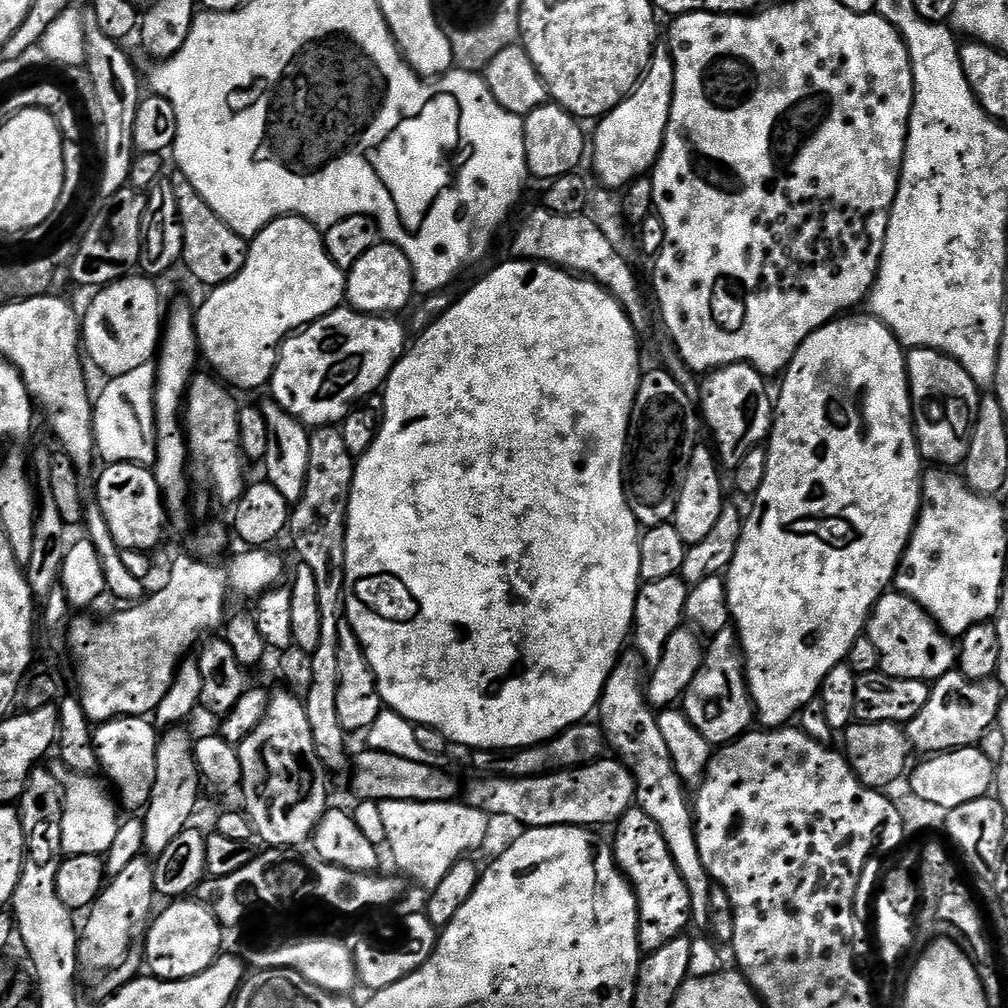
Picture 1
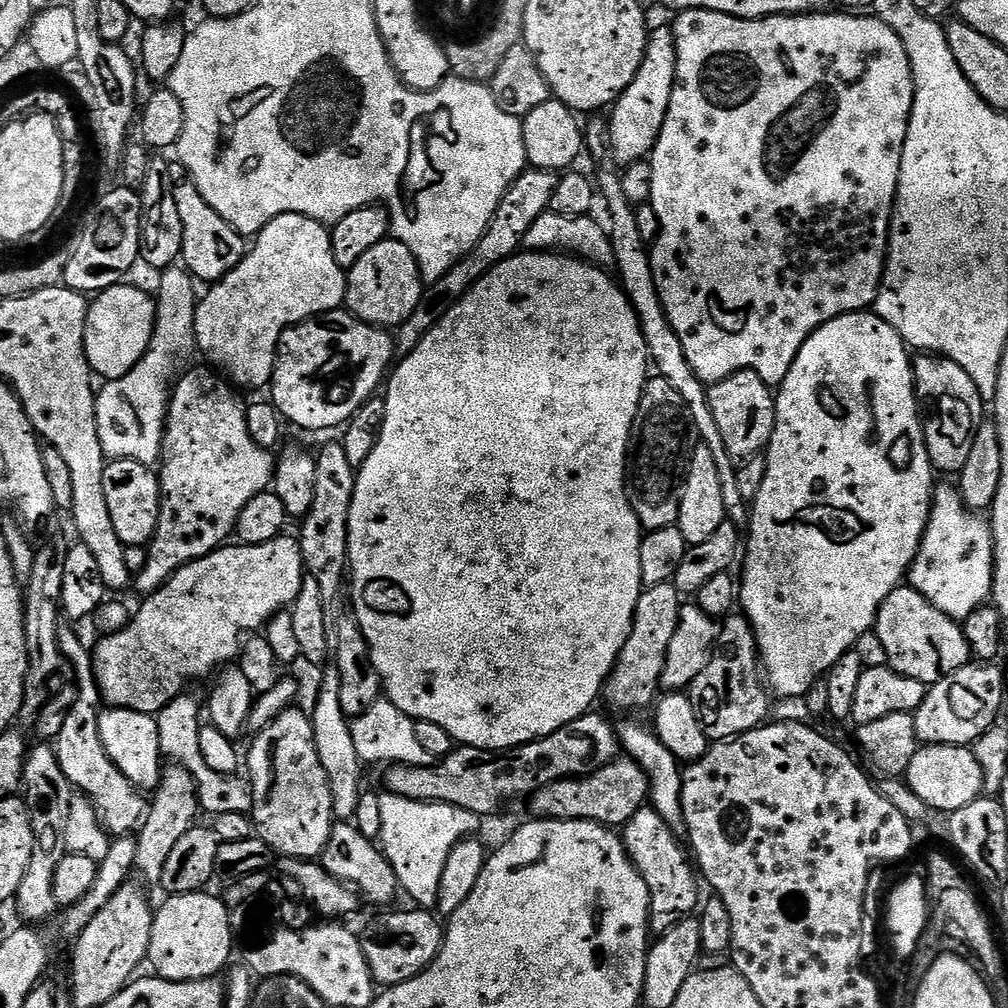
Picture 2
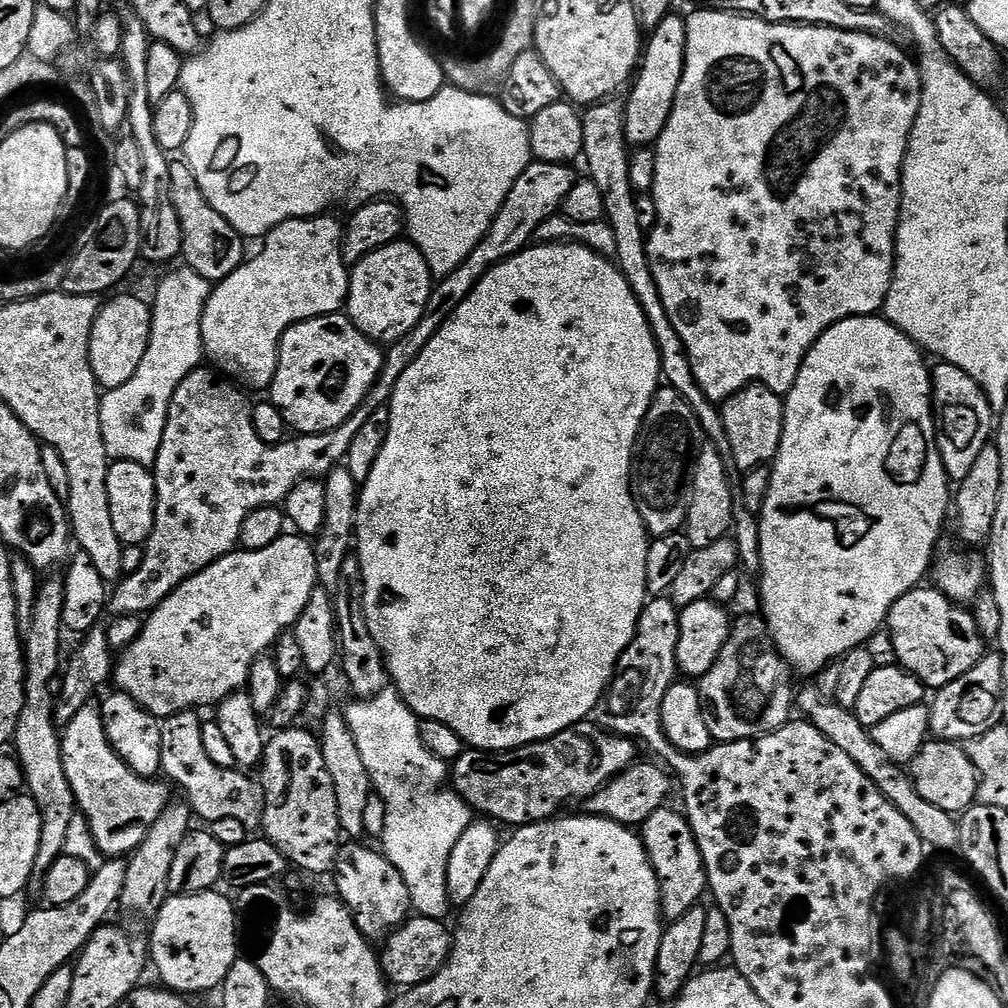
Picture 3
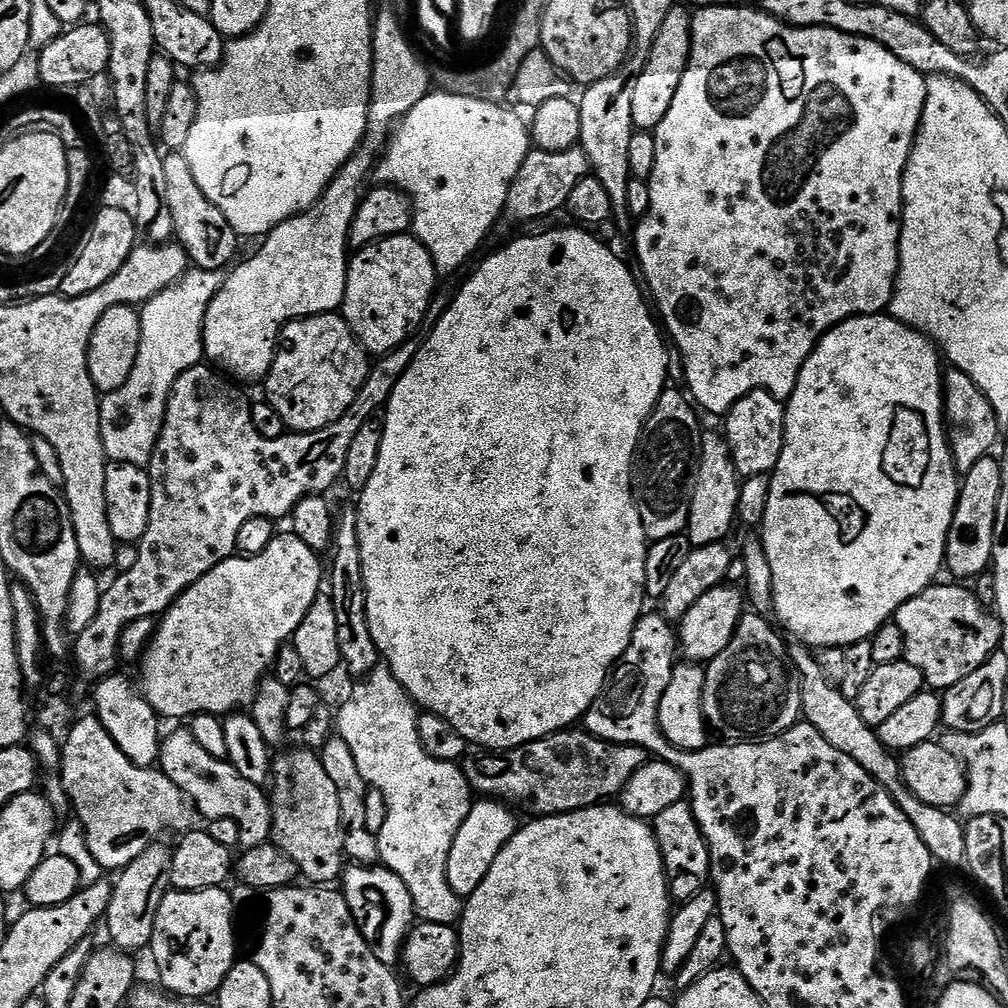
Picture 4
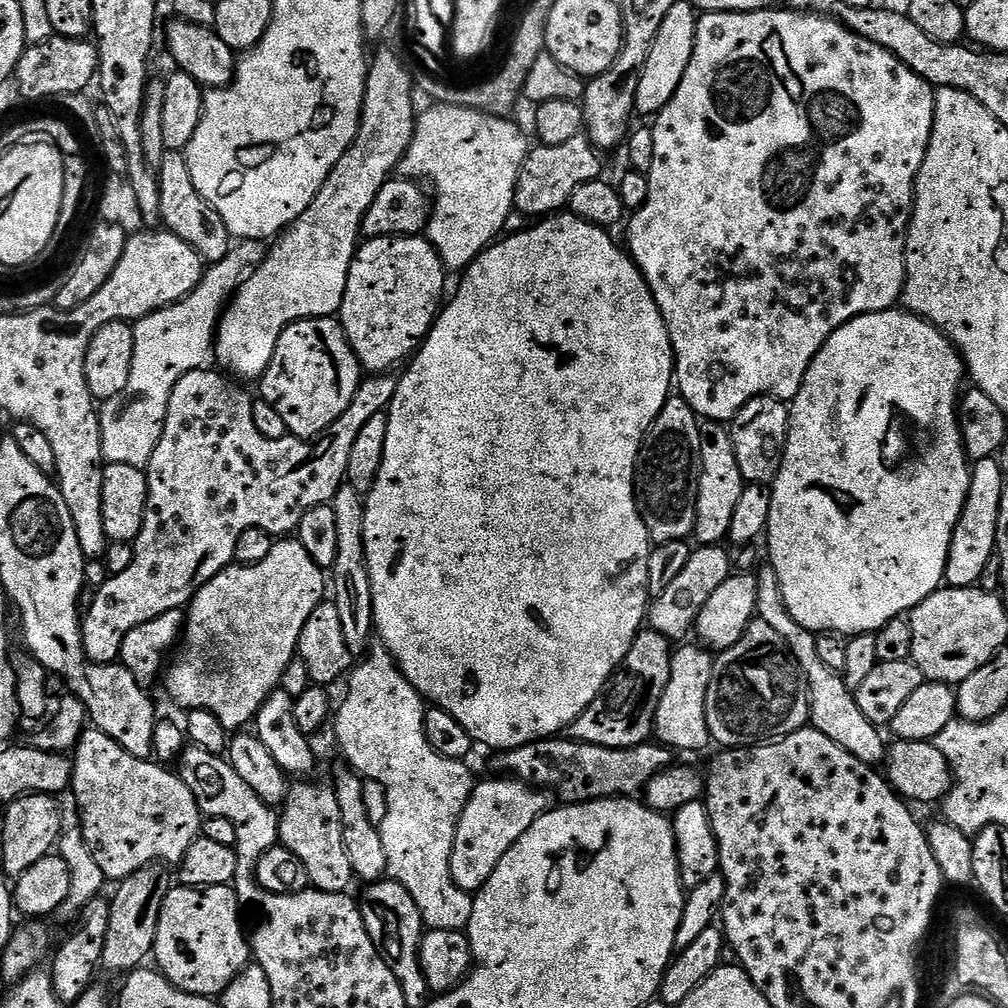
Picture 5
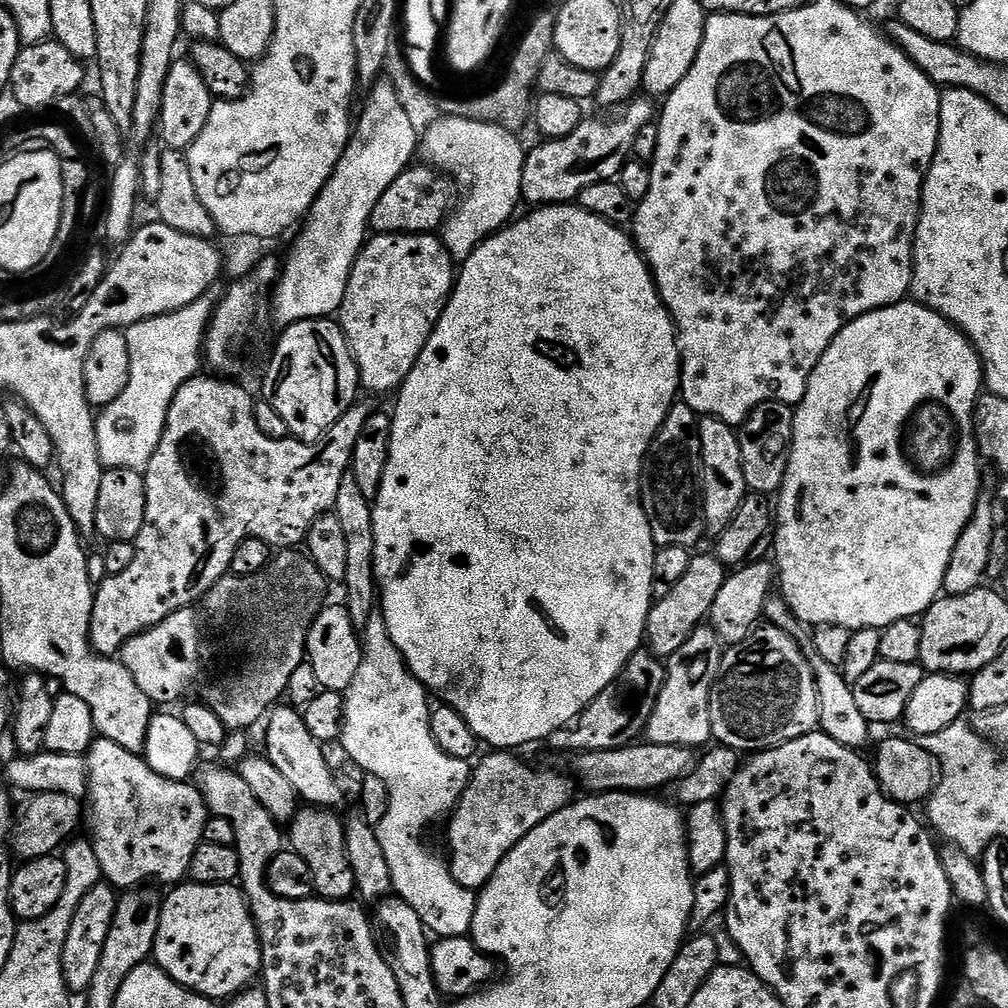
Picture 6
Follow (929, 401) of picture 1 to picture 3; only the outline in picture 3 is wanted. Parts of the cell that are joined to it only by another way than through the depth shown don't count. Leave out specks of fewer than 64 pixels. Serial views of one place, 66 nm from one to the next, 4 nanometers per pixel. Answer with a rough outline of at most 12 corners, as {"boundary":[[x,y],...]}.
{"boundary":[[958,366],[932,373],[936,445],[949,481],[994,432],[986,394]]}

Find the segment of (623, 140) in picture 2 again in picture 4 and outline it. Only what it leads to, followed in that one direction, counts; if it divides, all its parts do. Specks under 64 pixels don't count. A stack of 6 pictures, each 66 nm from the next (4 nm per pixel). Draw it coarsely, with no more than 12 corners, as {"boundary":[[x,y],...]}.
{"boundary":[[672,8],[634,89],[634,126],[666,118],[692,53],[692,17]]}

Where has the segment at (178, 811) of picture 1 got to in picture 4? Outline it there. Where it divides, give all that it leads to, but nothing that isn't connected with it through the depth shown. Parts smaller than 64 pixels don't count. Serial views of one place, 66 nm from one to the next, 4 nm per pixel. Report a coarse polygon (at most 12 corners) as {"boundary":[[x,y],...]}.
{"boundary":[[152,844],[119,869],[108,936],[136,954],[152,943],[172,888],[172,848]]}

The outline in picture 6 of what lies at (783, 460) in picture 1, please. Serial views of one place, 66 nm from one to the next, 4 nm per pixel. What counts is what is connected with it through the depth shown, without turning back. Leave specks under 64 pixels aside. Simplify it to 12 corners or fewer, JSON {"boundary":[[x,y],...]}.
{"boundary":[[912,298],[796,417],[778,588],[923,617],[982,495],[984,366]]}

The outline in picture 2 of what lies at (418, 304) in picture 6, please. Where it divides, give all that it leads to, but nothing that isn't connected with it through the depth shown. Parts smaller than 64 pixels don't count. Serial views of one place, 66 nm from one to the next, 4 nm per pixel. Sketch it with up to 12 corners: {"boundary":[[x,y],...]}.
{"boundary":[[378,242],[347,269],[347,311],[385,330],[426,287],[410,246]]}

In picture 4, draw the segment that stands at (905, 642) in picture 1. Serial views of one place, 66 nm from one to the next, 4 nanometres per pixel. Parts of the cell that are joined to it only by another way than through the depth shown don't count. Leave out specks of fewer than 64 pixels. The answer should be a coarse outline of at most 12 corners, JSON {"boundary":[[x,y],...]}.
{"boundary":[[933,583],[894,617],[904,659],[943,690],[1000,647],[975,591]]}

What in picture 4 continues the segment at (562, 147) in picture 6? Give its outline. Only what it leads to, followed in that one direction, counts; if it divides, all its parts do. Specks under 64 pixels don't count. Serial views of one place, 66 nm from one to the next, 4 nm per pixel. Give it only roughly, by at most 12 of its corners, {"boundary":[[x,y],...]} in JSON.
{"boundary":[[578,146],[529,151],[504,216],[544,220],[589,175]]}

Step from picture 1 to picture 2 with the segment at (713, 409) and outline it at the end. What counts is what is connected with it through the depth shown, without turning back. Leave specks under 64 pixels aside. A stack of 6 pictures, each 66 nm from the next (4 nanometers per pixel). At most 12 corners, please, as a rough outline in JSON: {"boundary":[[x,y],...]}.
{"boundary":[[739,372],[708,388],[722,442],[737,462],[765,451],[773,389]]}

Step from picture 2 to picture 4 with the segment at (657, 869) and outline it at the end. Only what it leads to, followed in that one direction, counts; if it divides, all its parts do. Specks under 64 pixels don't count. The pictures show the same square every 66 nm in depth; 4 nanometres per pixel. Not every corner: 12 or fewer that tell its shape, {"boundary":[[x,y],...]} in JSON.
{"boundary":[[687,799],[662,810],[656,841],[673,901],[709,887],[710,846]]}

